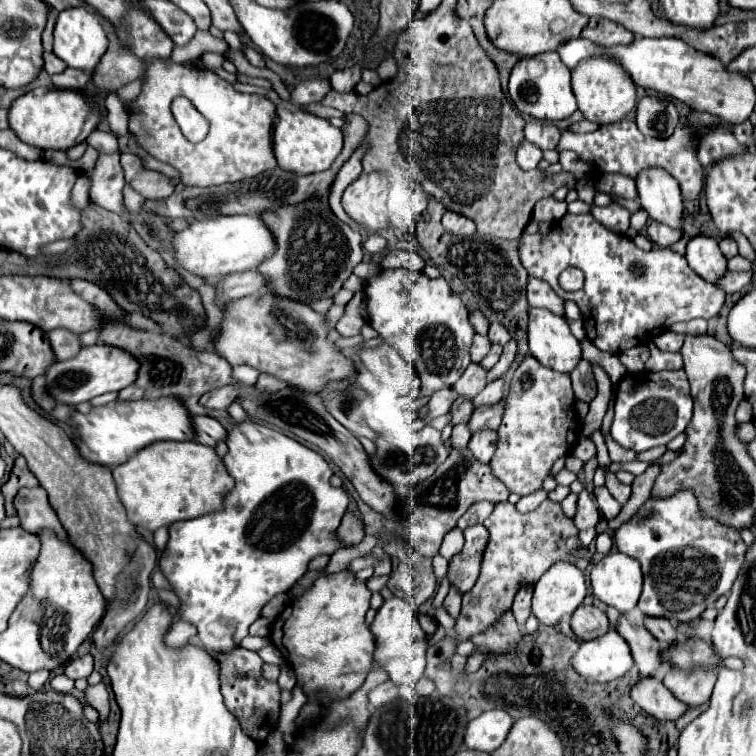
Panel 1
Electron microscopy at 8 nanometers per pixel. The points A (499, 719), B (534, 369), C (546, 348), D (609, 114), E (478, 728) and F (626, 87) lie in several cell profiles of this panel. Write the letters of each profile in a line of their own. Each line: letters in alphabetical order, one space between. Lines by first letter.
A E
B
C
D F

